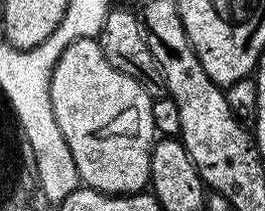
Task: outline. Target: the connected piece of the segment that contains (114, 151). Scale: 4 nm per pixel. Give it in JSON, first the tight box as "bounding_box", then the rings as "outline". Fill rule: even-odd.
{"bounding_box":[48,38,158,195],"outline":[[[95,38],[75,39],[64,50],[52,71],[48,97],[52,101],[58,129],[62,129],[62,137],[66,137],[70,145],[76,172],[87,186],[110,195],[140,193],[149,186],[152,144],[158,138],[152,112],[153,96],[148,95],[146,89],[134,81],[134,77],[126,77],[126,73],[115,71],[110,61],[106,61],[104,51]]]}

